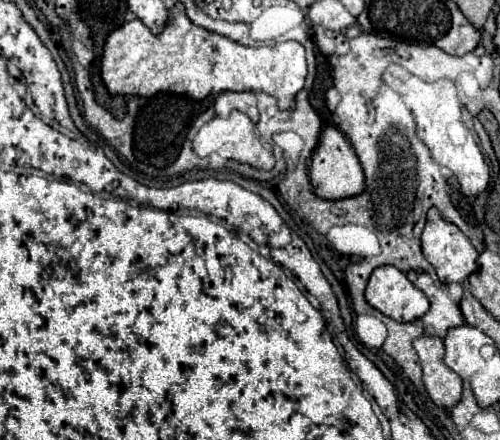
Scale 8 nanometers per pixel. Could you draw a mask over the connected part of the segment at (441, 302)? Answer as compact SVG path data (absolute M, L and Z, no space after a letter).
M420 273L414 285L420 291L424 291L424 295L430 301L430 309L422 317L422 321L424 321L424 335L436 335L436 337L442 337L444 339L448 329L464 325L462 313L458 309L458 303L452 301L446 291L438 289L432 283L432 279L430 279L428 273Z

